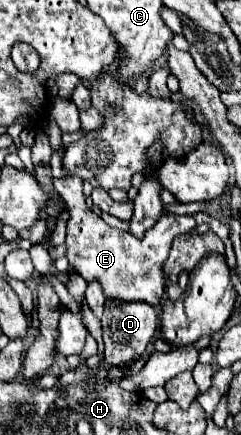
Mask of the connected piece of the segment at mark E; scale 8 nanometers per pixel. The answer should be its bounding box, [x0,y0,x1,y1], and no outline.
[53,174,197,306]

